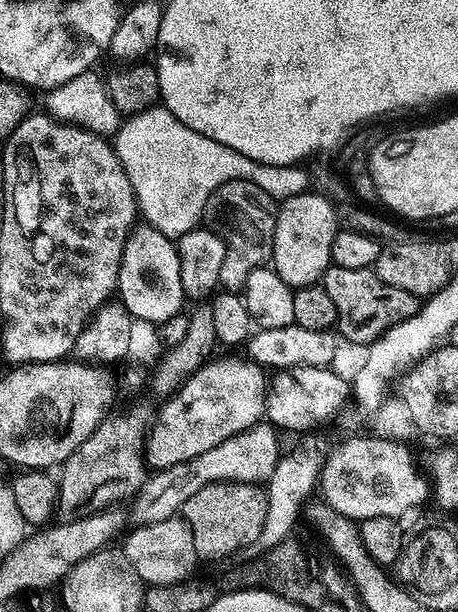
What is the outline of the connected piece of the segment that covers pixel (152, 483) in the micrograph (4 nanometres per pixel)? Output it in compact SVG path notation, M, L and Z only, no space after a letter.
M262 421L254 427L248 427L243 433L235 433L235 437L227 437L227 441L219 441L215 449L207 449L207 453L191 457L191 461L164 467L150 474L135 496L142 515L140 518L147 523L172 519L190 497L195 497L199 489L212 483L264 484L274 473L276 463L282 457L280 437L282 438L278 428Z

